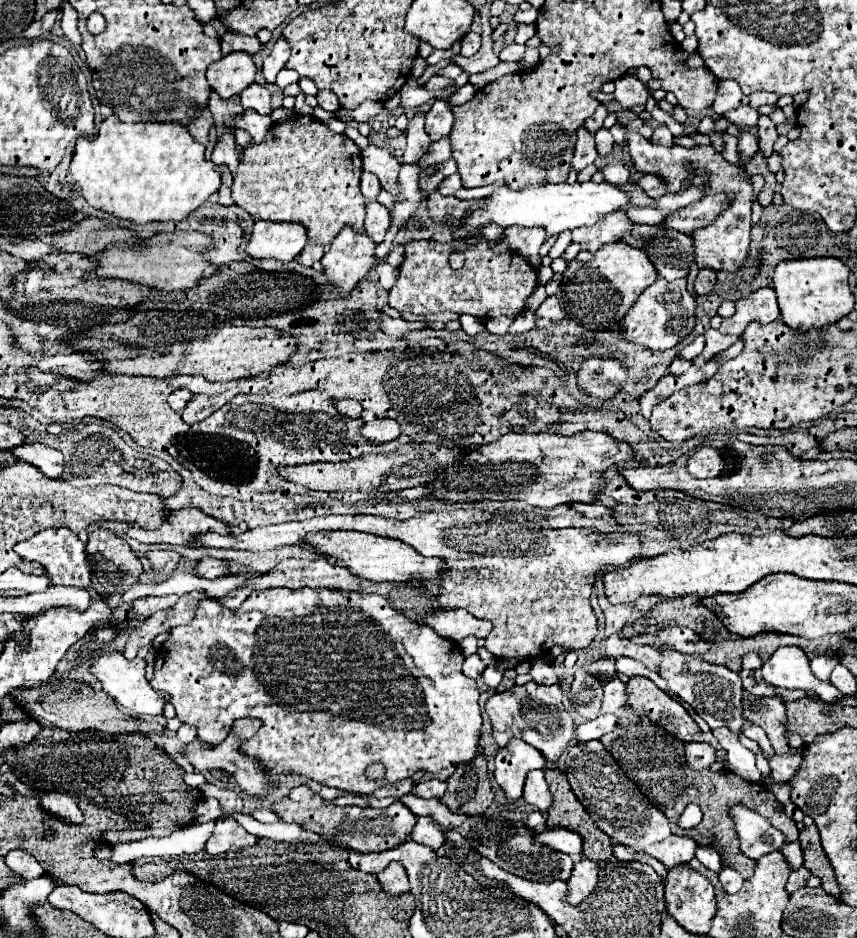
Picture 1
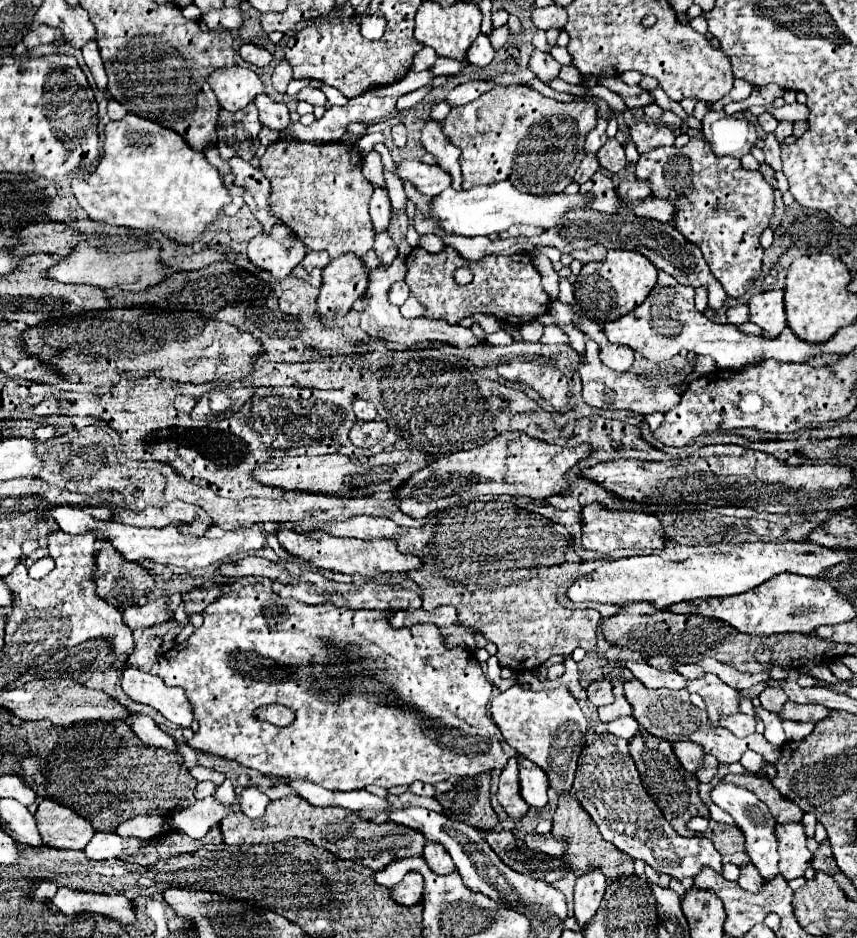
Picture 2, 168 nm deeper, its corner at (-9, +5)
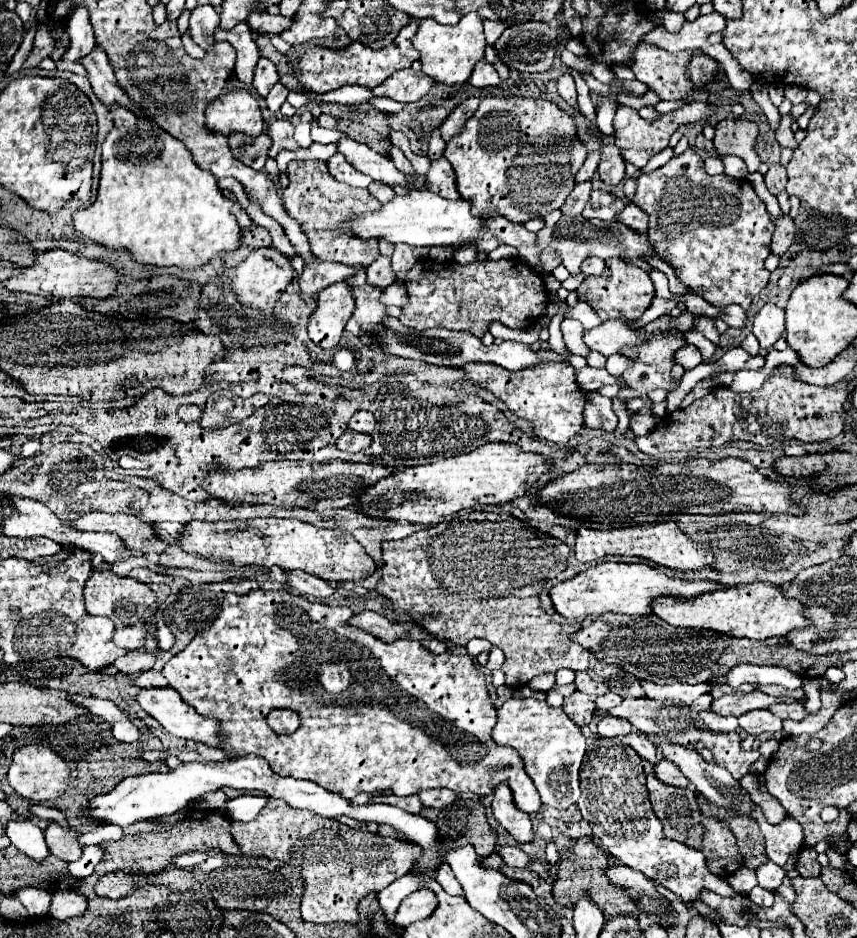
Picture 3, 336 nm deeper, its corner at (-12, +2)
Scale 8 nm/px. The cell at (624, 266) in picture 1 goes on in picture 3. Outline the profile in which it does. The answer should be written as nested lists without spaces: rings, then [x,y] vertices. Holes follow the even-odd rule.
[[[612,257],[606,261],[604,273],[598,277],[586,277],[576,293],[578,293],[578,301],[588,303],[602,321],[609,318],[638,319],[654,299],[654,285],[644,269],[624,263],[618,257],[616,259]]]

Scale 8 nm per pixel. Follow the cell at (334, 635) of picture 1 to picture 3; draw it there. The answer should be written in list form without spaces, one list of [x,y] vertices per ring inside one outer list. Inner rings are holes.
[[[252,591],[248,595],[226,595],[222,603],[220,617],[212,623],[212,627],[196,635],[190,645],[174,655],[162,669],[162,675],[168,679],[170,687],[180,693],[184,703],[194,707],[204,717],[214,717],[220,721],[222,733],[224,733],[224,751],[232,753],[236,757],[240,755],[260,755],[264,757],[272,771],[280,777],[294,777],[294,779],[306,779],[316,781],[316,785],[340,793],[344,799],[352,799],[358,793],[380,793],[380,791],[392,791],[394,795],[406,797],[406,795],[418,795],[424,789],[452,789],[454,793],[474,793],[474,795],[490,795],[500,783],[508,783],[512,789],[514,805],[532,815],[540,809],[540,795],[536,793],[536,787],[532,785],[532,779],[524,771],[524,763],[520,761],[518,753],[512,747],[502,747],[492,741],[492,729],[496,725],[496,709],[492,701],[488,699],[488,689],[484,681],[484,673],[478,669],[478,665],[468,655],[432,655],[426,651],[418,641],[412,639],[398,639],[394,643],[382,643],[380,639],[372,637],[370,633],[348,627],[348,619],[352,617],[352,611],[348,607],[330,607],[324,603],[310,603],[306,597],[290,595],[288,591]],[[272,709],[292,709],[300,715],[300,727],[292,735],[278,735],[274,733],[266,717]]]

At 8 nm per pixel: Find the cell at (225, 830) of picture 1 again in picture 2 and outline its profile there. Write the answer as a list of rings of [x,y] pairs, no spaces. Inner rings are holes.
[[[297,794],[273,800],[267,806],[265,816],[259,820],[251,820],[243,812],[235,812],[223,818],[219,826],[225,844],[267,844],[283,842],[289,838],[305,838],[311,840],[315,846],[333,852],[337,858],[353,860],[371,868],[373,872],[385,868],[391,860],[419,856],[425,846],[425,836],[419,830],[409,830],[409,826],[401,826],[397,822],[375,824],[371,820],[361,818],[357,812],[345,810],[341,806],[309,806],[309,802],[305,802],[305,798]]]

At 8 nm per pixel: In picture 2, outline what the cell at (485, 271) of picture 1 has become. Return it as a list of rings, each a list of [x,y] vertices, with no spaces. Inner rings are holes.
[[[417,246],[407,256],[405,282],[411,288],[411,296],[427,308],[427,318],[443,318],[449,324],[459,324],[459,320],[481,312],[519,326],[549,312],[549,296],[541,288],[541,274],[533,266],[533,258],[527,252],[513,256],[485,256],[479,262],[465,262],[449,246],[445,246],[439,254],[429,254]],[[461,266],[473,272],[473,280],[465,286],[457,284],[453,278],[455,270]]]

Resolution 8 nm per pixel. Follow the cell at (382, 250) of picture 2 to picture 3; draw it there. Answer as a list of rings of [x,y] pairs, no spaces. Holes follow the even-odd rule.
[[[380,255],[368,269],[366,269],[366,275],[368,275],[368,285],[376,287],[376,289],[386,289],[388,285],[392,285],[396,281],[396,275],[390,267],[390,259]]]

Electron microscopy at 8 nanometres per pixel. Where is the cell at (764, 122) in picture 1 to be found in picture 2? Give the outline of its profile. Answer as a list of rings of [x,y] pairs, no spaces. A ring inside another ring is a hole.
[[[767,134],[763,152],[765,152],[765,162],[767,162],[773,170],[781,170],[781,158],[779,158],[779,154],[781,154],[781,144],[779,144],[779,140],[775,138],[775,134]]]

